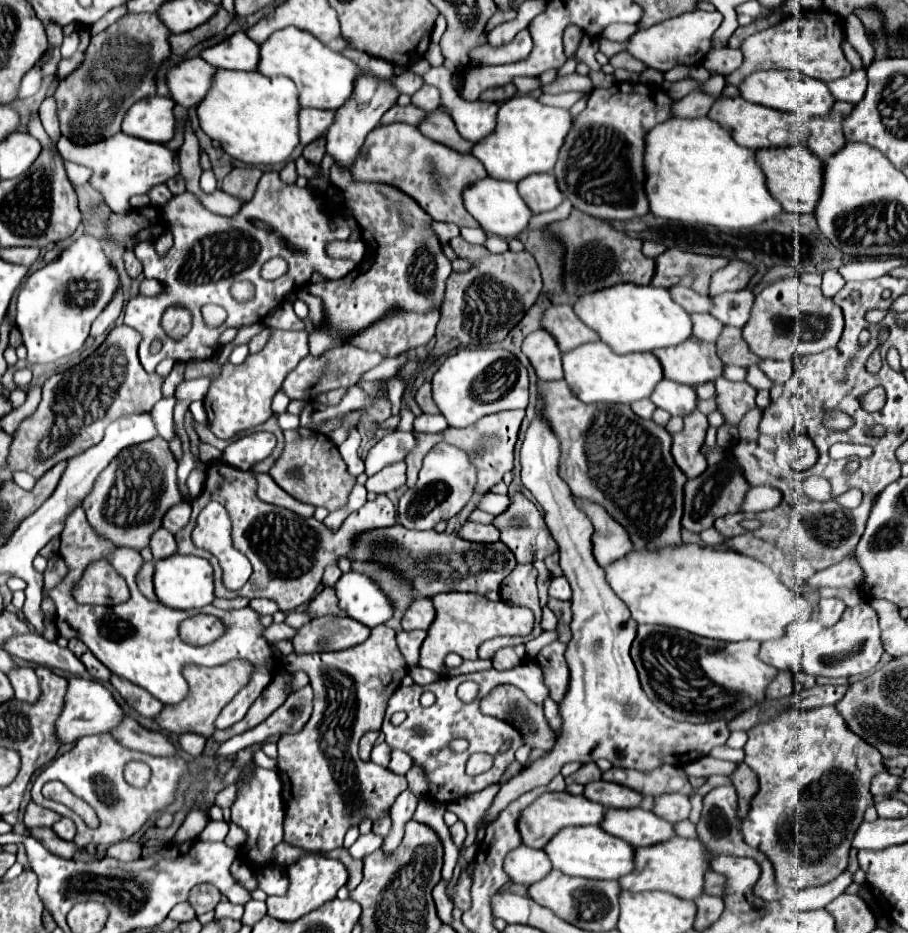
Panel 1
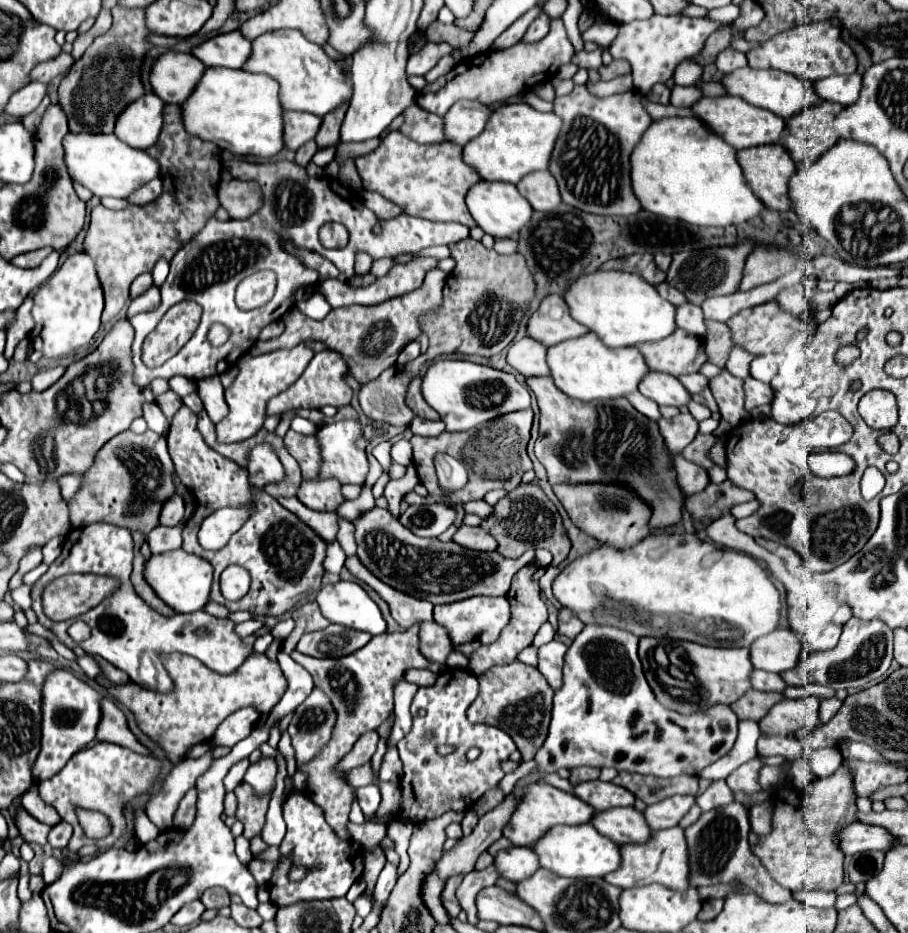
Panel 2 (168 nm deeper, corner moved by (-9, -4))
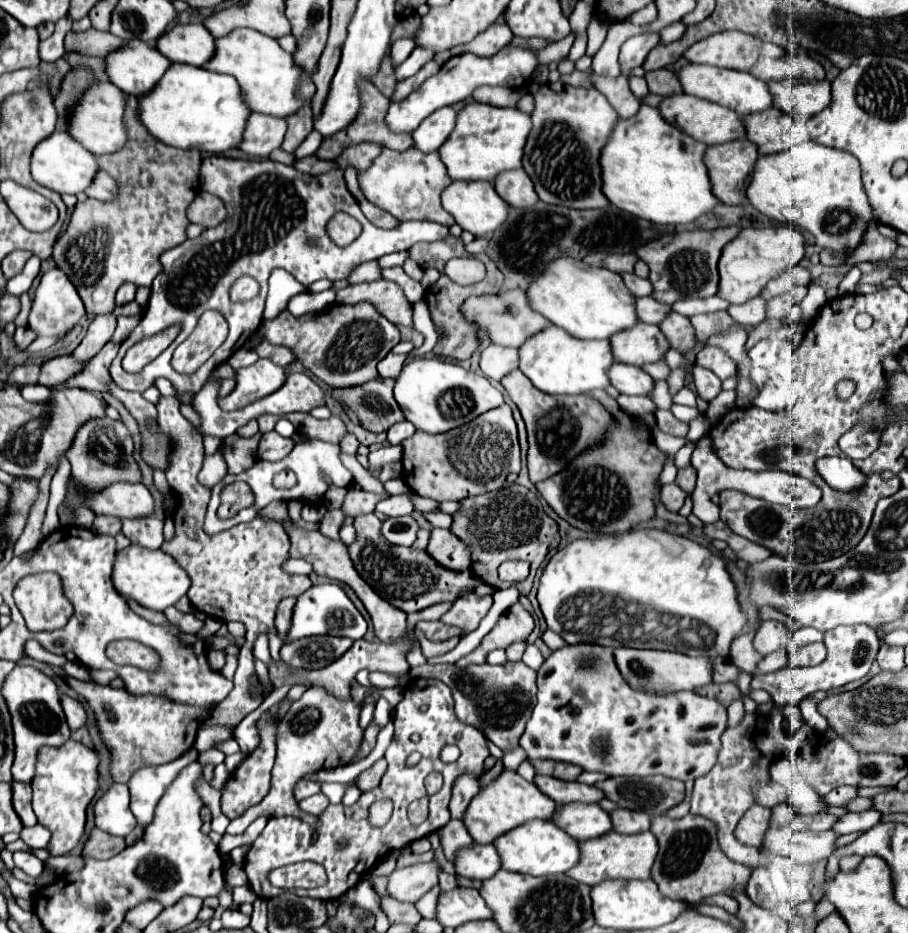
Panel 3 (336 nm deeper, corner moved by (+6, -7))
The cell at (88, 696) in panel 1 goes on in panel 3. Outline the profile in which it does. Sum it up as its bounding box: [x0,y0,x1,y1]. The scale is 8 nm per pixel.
[5,665,69,783]

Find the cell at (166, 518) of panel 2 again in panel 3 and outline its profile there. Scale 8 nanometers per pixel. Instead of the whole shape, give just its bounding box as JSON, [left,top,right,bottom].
[89,483,155,519]

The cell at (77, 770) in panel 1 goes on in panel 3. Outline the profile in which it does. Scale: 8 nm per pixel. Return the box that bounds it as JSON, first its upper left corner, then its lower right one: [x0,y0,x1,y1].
[31,739,99,855]

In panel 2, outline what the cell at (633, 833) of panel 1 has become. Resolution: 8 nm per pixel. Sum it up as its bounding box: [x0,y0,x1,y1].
[590,808,652,844]

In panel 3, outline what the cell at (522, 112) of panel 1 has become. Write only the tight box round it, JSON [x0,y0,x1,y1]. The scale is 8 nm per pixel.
[439,103,531,181]

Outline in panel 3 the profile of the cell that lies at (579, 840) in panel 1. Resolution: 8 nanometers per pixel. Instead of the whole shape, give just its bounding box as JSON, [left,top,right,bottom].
[495,821,581,875]

